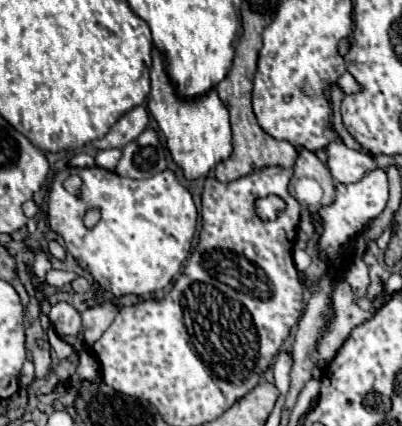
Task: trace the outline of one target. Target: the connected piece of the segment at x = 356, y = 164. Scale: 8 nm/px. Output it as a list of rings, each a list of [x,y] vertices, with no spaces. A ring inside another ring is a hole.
[[[337,140],[327,146],[327,168],[335,182],[349,184],[361,180],[365,174],[379,166],[373,156],[351,150],[343,144],[343,140]]]

